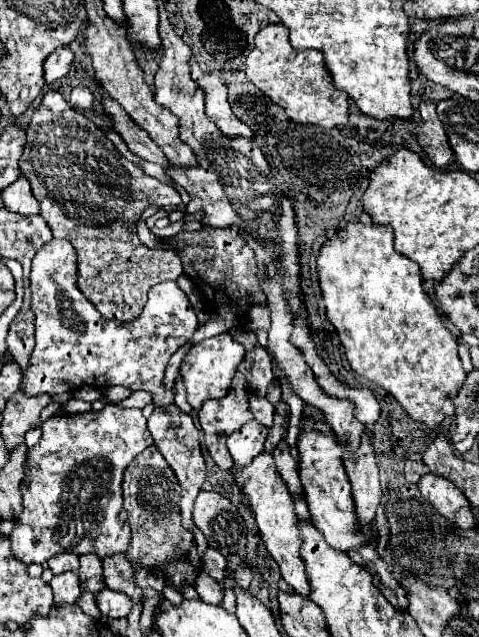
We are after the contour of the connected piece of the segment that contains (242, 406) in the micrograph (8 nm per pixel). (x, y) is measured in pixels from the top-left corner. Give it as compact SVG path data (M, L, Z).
M235 374L233 378L233 384L231 384L231 390L227 392L225 398L221 400L207 400L203 404L203 408L199 410L199 424L203 428L205 444L207 444L207 450L211 452L213 460L221 470L230 471L233 468L234 461L230 453L227 452L227 446L225 446L225 440L231 432L235 432L237 428L241 428L245 422L253 420L251 412L249 412L249 404L247 404L247 398L249 398L249 390L247 390L247 380L243 374Z

